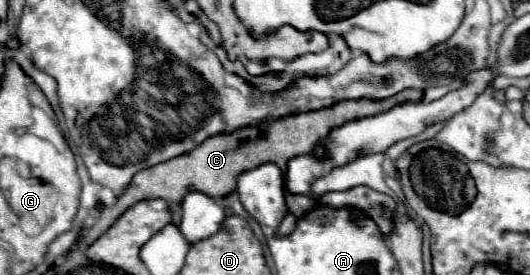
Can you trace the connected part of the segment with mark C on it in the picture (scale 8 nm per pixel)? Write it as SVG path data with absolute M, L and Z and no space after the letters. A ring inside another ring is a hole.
M403 90L391 98L377 100L377 102L375 100L345 100L345 102L335 104L333 108L325 108L319 112L307 112L307 114L295 114L289 118L281 118L281 120L275 120L275 122L265 124L261 128L247 128L245 136L249 140L239 148L237 148L237 140L241 134L209 138L201 146L197 146L197 150L183 154L181 158L161 162L157 166L151 166L149 170L141 170L141 174L135 174L133 182L125 188L125 192L117 198L117 202L99 212L93 228L87 230L87 234L81 238L81 248L89 246L93 240L97 240L97 236L101 236L105 232L105 228L109 228L127 208L131 208L133 204L137 204L141 200L163 198L165 202L169 202L171 210L179 210L183 198L189 192L203 192L211 198L223 198L235 190L235 184L237 184L237 178L241 172L257 168L265 162L275 162L285 172L285 166L291 158L301 156L301 154L309 154L315 148L315 144L321 138L325 138L325 134L329 134L329 130L333 130L333 126L341 126L341 122L353 122L353 118L369 118L373 114L383 114L385 110L391 110L393 106L399 106L401 102L419 102L421 96L423 96L421 90ZM257 130L267 130L267 136L265 138L255 136Z

